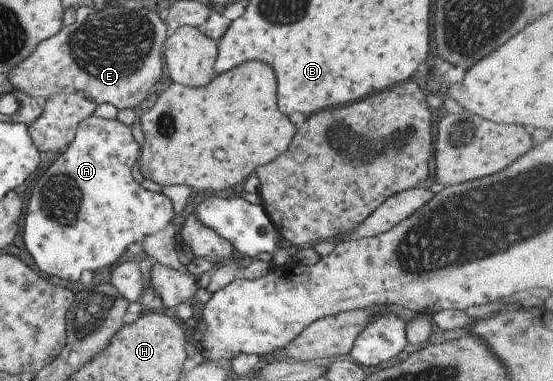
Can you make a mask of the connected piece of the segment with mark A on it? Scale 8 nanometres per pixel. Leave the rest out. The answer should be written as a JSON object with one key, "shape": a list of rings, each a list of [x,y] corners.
{"shape":[[[93,114],[78,123],[70,144],[67,144],[58,158],[38,176],[38,180],[36,180],[32,192],[30,192],[32,196],[28,198],[28,204],[26,204],[24,224],[22,224],[22,242],[40,272],[44,272],[44,274],[48,274],[48,276],[56,276],[56,278],[60,278],[60,280],[70,280],[70,282],[74,282],[74,280],[78,280],[80,272],[84,272],[84,270],[98,270],[98,268],[104,268],[104,266],[114,264],[116,258],[126,250],[128,244],[142,241],[144,237],[162,230],[170,222],[175,216],[170,200],[158,191],[153,192],[144,189],[140,183],[136,183],[134,178],[132,178],[130,172],[132,172],[132,166],[134,166],[136,158],[138,158],[138,145],[130,133],[130,126],[124,125],[117,119],[101,119]]]}

